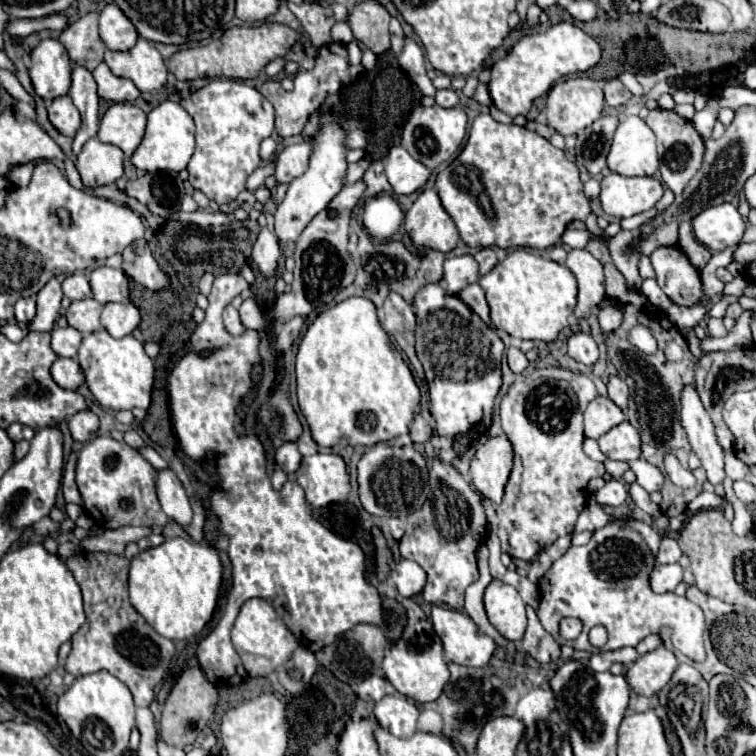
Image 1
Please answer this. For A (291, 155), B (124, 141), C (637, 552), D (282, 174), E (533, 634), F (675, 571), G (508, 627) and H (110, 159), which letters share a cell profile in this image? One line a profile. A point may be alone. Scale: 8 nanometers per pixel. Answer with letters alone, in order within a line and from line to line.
A D
B
C
E
F
G
H

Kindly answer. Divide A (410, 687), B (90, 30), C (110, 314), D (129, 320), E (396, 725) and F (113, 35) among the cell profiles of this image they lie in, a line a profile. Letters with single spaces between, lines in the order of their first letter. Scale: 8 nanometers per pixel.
A
B
C D
E
F

